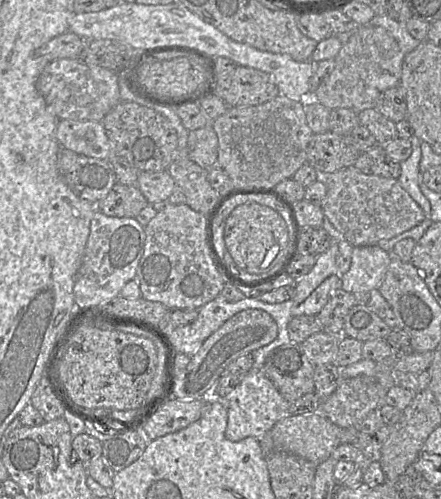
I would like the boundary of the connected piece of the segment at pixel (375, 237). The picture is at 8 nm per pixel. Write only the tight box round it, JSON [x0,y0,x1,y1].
[321,167,425,246]

